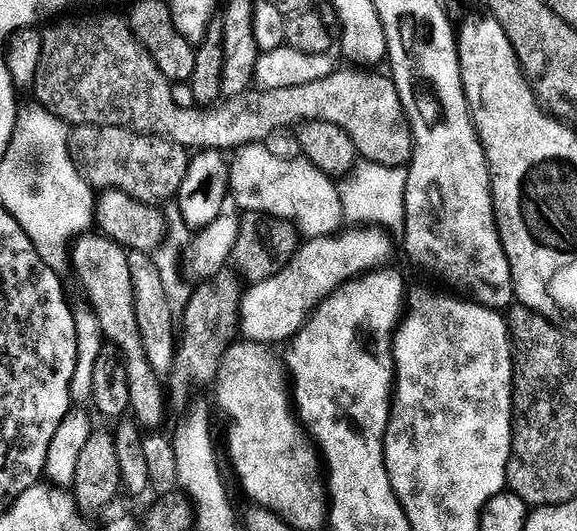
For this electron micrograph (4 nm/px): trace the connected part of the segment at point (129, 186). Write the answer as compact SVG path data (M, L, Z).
M78 125L69 137L69 154L77 163L86 181L94 190L117 190L125 192L137 201L156 206L159 201L169 201L182 192L181 184L187 175L191 160L190 150L163 137L153 137L147 134L132 133L130 129L107 127L106 125Z

